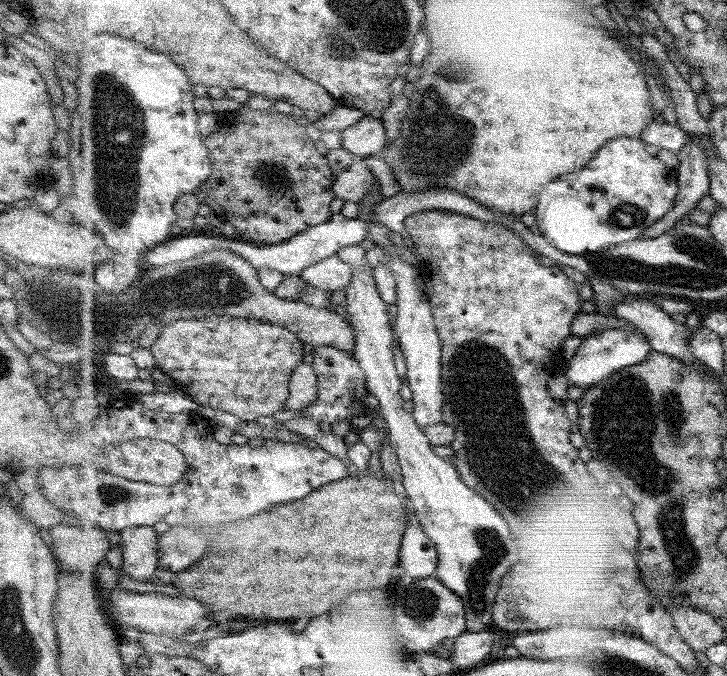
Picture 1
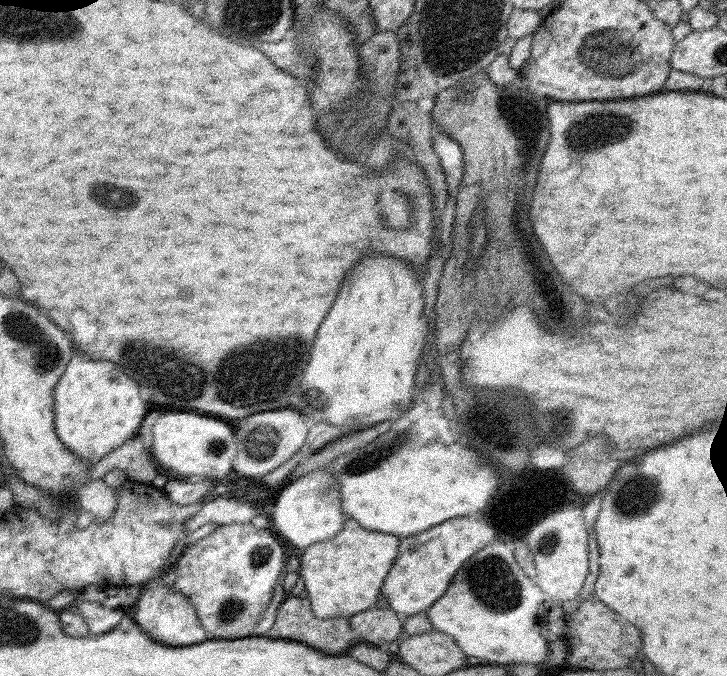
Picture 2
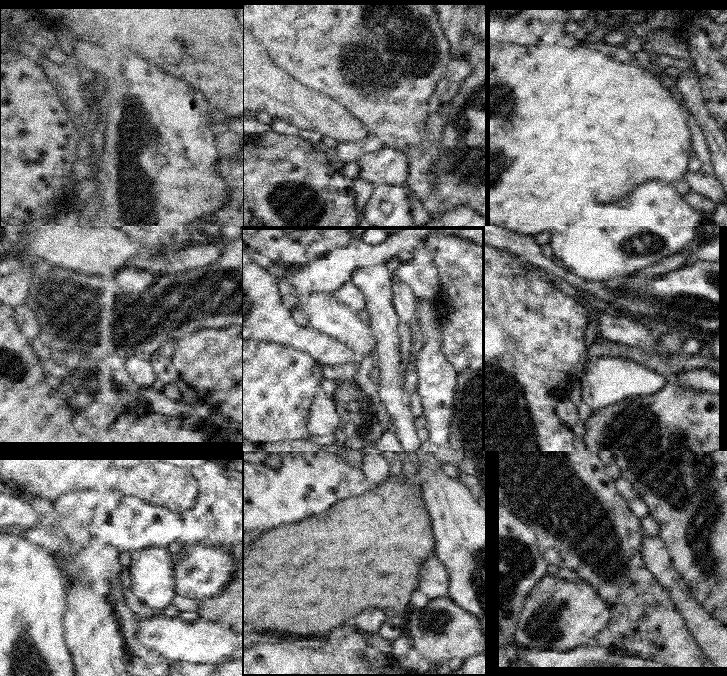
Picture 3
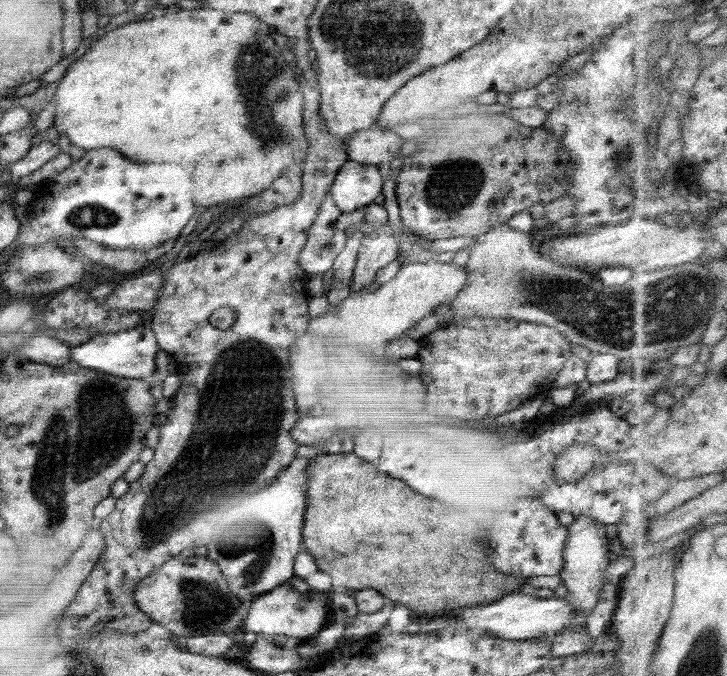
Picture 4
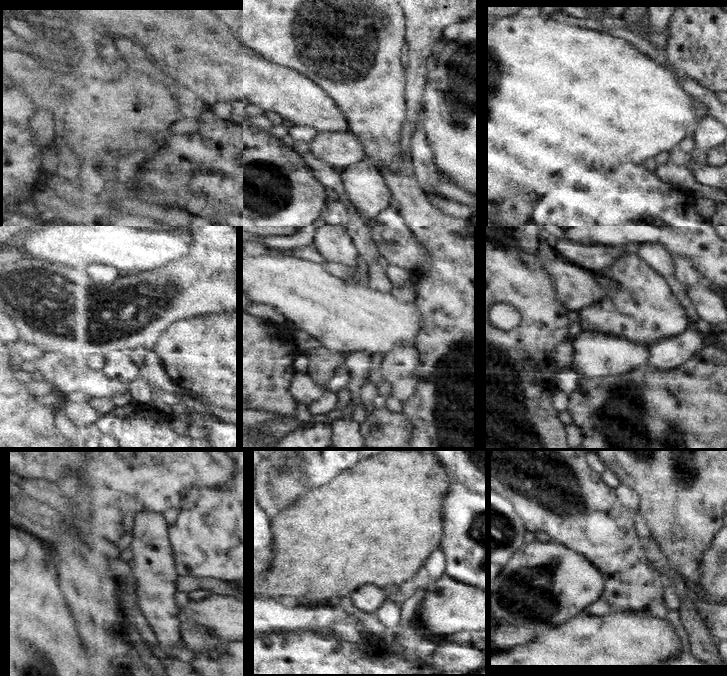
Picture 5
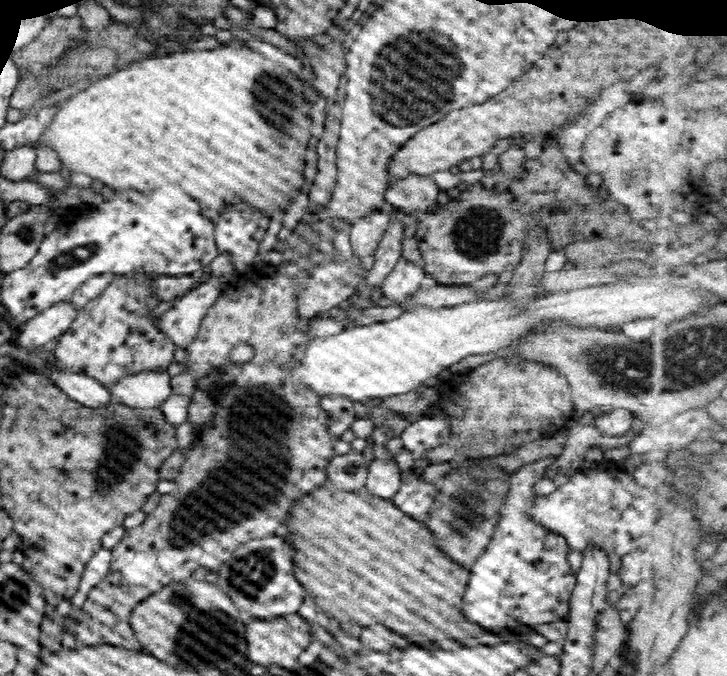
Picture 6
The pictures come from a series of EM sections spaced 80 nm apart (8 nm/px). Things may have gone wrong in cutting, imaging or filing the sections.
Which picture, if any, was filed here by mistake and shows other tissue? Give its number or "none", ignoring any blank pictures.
2

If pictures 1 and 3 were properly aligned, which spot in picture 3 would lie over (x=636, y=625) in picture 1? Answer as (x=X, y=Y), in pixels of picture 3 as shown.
(x=660, y=644)

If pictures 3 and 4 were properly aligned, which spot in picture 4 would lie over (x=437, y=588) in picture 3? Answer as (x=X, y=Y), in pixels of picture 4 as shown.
(x=303, y=567)

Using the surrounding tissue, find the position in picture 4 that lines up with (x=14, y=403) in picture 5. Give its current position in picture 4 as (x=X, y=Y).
(x=706, y=407)

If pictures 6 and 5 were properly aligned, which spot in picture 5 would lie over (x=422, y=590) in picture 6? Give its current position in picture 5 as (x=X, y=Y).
(x=324, y=545)

